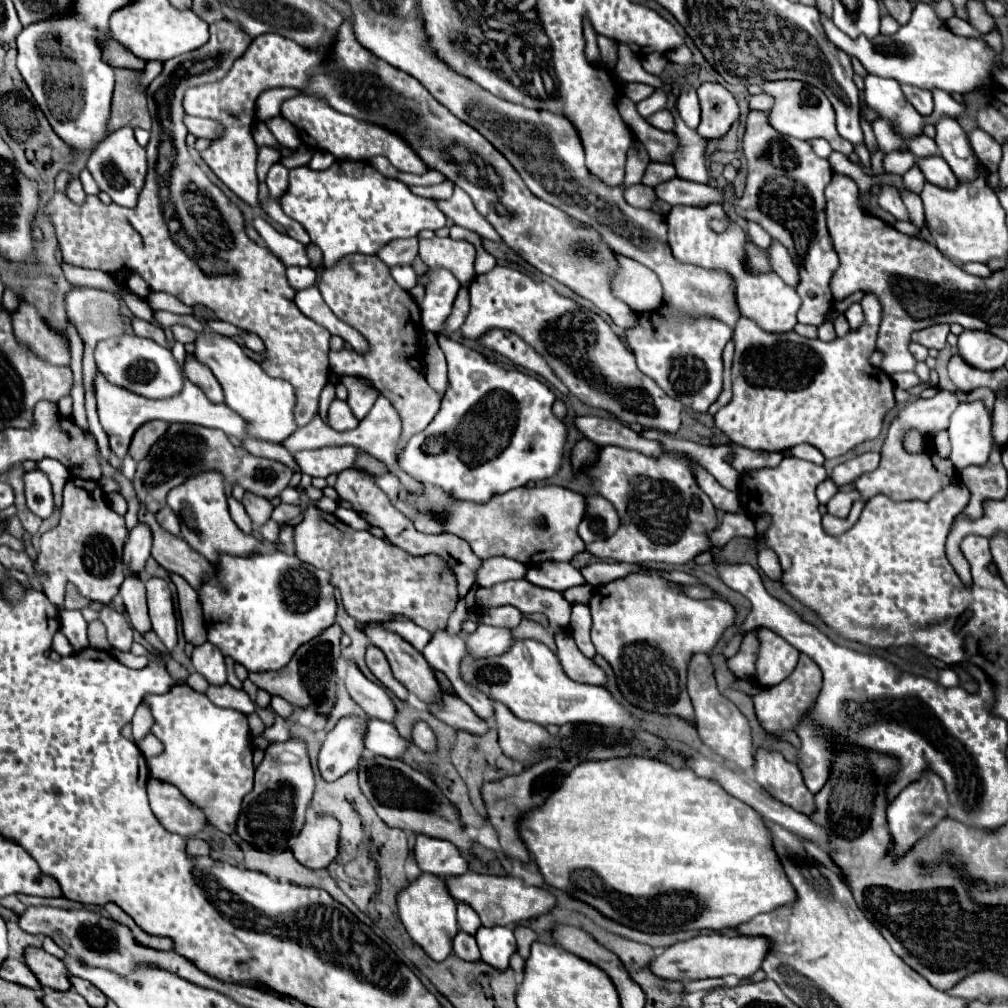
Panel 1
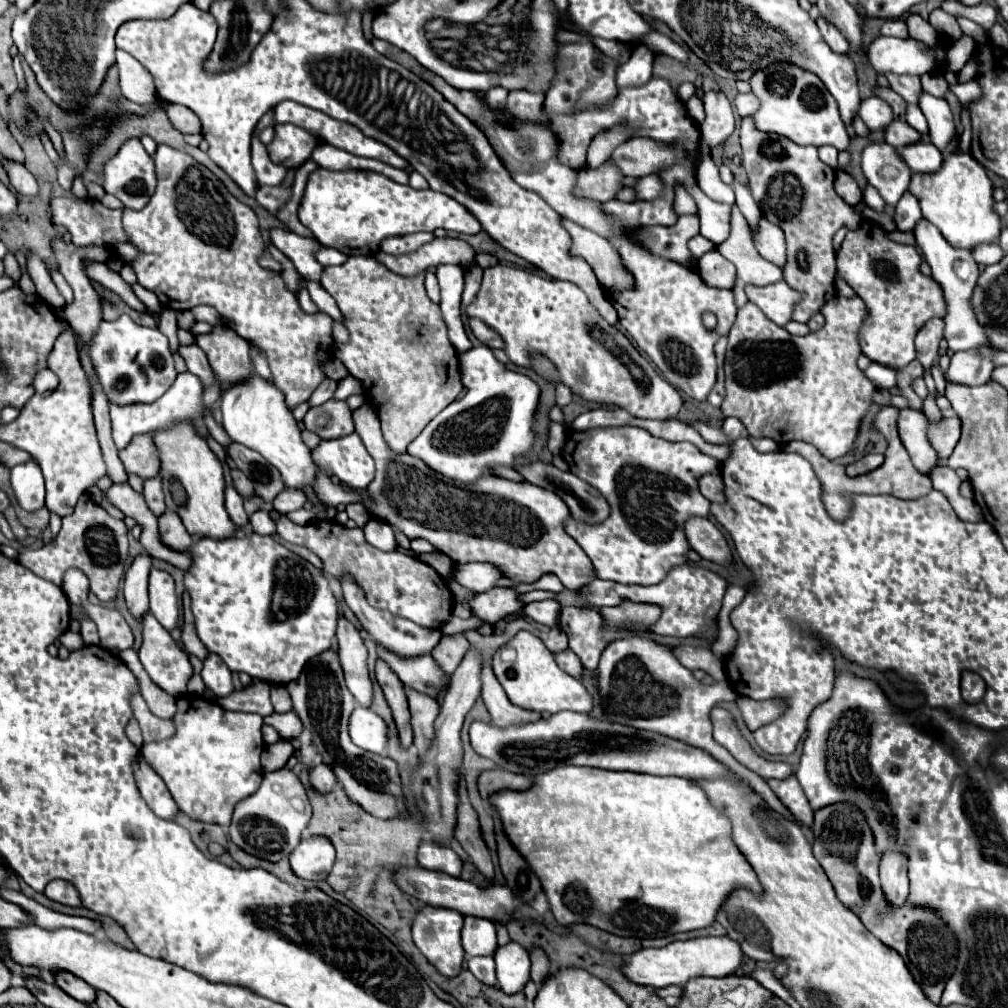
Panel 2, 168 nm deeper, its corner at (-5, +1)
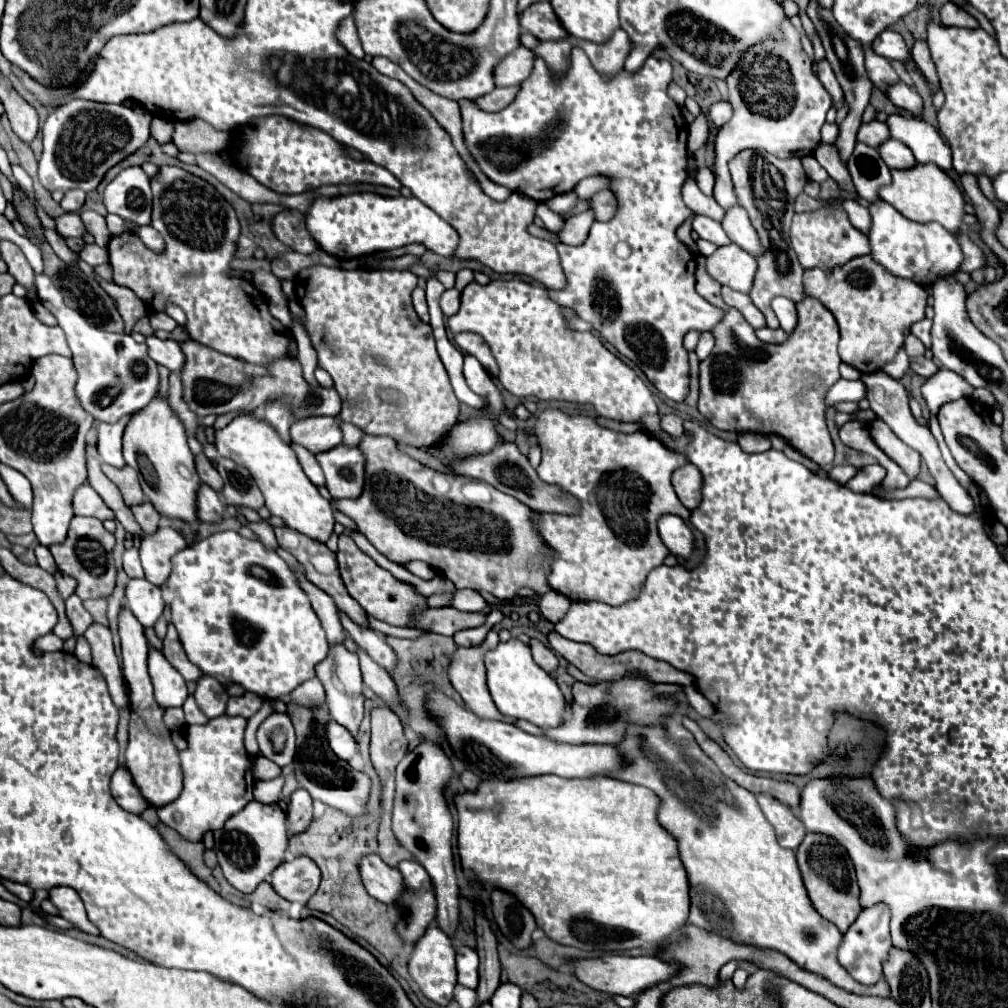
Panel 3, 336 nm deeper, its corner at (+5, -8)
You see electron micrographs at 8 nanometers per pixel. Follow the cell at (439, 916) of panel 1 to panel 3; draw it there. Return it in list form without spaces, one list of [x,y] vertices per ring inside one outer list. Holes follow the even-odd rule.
[[[430,924],[424,936],[414,944],[408,970],[410,970],[410,976],[416,980],[416,984],[420,986],[420,990],[424,992],[424,996],[430,998],[432,1002],[446,1006],[454,998],[454,986],[456,986],[454,946],[452,946],[452,940],[436,924]]]

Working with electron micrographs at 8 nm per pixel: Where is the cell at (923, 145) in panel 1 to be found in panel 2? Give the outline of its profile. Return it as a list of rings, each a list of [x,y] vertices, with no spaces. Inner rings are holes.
[[[894,119],[886,129],[884,129],[884,141],[890,143],[892,147],[896,149],[902,149],[910,143],[916,143],[920,141],[920,133],[916,133],[906,121],[900,121],[900,119]]]

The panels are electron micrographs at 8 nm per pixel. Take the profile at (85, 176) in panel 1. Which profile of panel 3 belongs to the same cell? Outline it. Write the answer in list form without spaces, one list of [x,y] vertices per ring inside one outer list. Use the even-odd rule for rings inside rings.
[[[68,190],[60,202],[60,206],[66,210],[66,212],[78,212],[84,204],[84,198],[86,198],[86,192],[84,190]]]

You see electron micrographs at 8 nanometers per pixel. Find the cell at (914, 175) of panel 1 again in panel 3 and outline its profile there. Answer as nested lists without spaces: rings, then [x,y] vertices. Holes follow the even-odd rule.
[[[878,200],[870,206],[872,228],[870,228],[870,246],[872,258],[880,262],[886,270],[896,276],[914,280],[920,286],[932,286],[938,274],[956,272],[962,262],[962,250],[954,234],[950,234],[940,224],[920,224],[902,216],[894,206],[888,206],[884,200]]]

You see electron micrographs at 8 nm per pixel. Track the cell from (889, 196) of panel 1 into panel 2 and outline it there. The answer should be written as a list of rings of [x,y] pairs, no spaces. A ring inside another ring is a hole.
[[[870,143],[862,151],[862,171],[868,183],[874,185],[890,205],[898,203],[912,177],[912,171],[900,159],[898,151],[888,143]]]

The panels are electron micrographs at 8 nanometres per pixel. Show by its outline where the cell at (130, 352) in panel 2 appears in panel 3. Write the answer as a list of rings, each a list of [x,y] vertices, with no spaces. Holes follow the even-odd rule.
[[[46,274],[36,276],[36,288],[40,302],[58,318],[58,326],[66,332],[72,360],[78,372],[76,396],[84,410],[102,422],[116,422],[126,414],[138,412],[148,406],[158,394],[158,364],[148,356],[148,346],[138,344],[130,334],[114,334],[100,330],[84,320],[80,312],[68,308],[60,296],[60,290]]]

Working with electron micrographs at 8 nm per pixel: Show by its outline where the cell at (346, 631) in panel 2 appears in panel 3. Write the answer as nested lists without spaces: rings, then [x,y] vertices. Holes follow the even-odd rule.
[[[298,576],[298,580],[300,580],[300,586],[306,590],[310,602],[312,602],[312,608],[322,622],[322,628],[328,636],[328,644],[330,646],[344,644],[344,628],[340,624],[340,614],[332,602],[332,598],[326,592],[322,592],[318,586],[308,582],[304,576]]]

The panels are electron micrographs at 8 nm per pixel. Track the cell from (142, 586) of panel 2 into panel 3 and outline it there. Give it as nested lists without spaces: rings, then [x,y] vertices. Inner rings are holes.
[[[128,606],[120,608],[118,614],[118,634],[122,640],[122,672],[124,680],[130,690],[130,744],[126,750],[126,768],[130,770],[136,786],[140,788],[142,796],[150,802],[150,806],[158,808],[178,798],[182,790],[182,772],[178,750],[170,740],[170,730],[162,722],[162,708],[156,704],[152,694],[152,682],[148,676],[148,642],[144,638],[144,628],[128,612]]]

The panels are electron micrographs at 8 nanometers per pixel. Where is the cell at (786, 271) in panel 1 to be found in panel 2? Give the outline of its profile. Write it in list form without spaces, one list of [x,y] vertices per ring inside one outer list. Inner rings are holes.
[[[760,217],[756,229],[752,231],[752,239],[764,259],[782,267],[782,263],[786,261],[786,243],[784,233],[782,229],[778,229],[778,225],[770,223],[766,217]]]

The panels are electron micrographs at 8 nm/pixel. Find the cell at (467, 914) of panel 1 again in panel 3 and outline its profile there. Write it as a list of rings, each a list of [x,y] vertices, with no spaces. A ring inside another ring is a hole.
[[[466,944],[456,946],[456,968],[458,968],[458,984],[468,988],[478,986],[478,954],[474,948]]]

